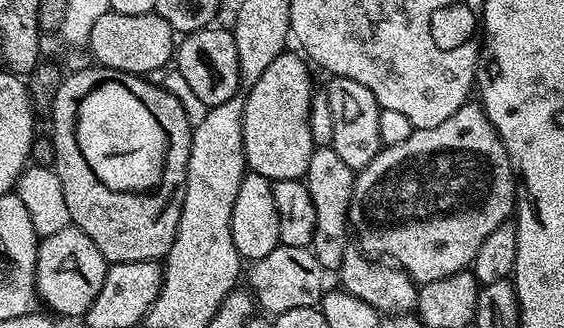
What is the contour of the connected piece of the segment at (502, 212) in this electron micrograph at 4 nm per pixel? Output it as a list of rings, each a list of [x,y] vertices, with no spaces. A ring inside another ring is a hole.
[[[468,103],[460,112],[449,115],[449,119],[445,119],[445,123],[437,123],[437,127],[428,129],[416,129],[409,135],[409,139],[405,139],[405,143],[388,145],[380,149],[376,157],[365,168],[358,170],[347,219],[354,236],[355,233],[359,236],[358,248],[366,256],[372,259],[386,259],[409,274],[412,281],[422,283],[433,279],[445,279],[454,273],[464,272],[472,264],[474,256],[481,248],[481,243],[484,243],[485,239],[502,224],[510,222],[516,209],[517,178],[514,169],[511,168],[509,155],[505,151],[505,143],[499,137],[499,132],[495,130],[493,123],[488,119],[483,106],[478,103]]]

